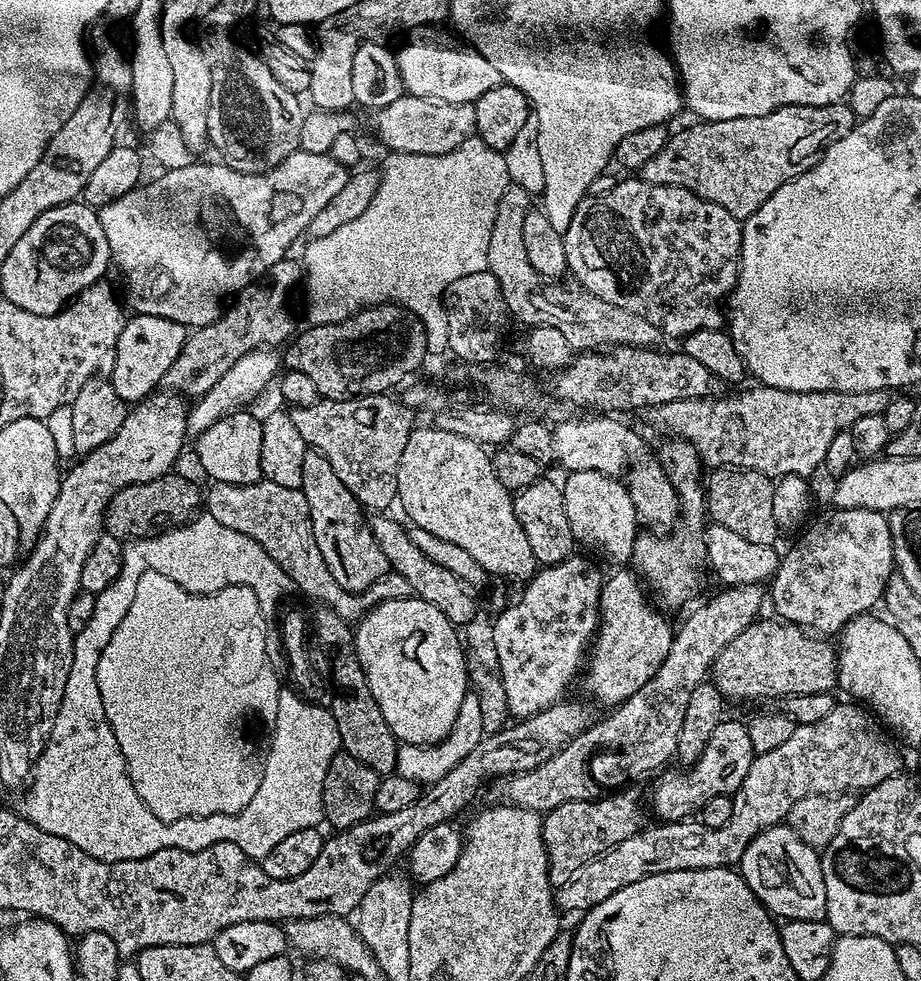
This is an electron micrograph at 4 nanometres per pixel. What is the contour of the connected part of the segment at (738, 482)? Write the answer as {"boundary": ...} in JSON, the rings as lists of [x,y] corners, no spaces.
{"boundary":[[[714,468],[706,476],[706,512],[715,523],[728,527],[749,542],[775,545],[778,529],[774,522],[773,477],[749,468]]]}

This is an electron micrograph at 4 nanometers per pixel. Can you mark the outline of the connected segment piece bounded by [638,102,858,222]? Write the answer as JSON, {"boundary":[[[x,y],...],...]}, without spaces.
{"boundary":[[[847,103],[826,106],[791,104],[770,114],[692,122],[681,132],[673,131],[666,146],[639,170],[639,179],[662,186],[678,186],[730,210],[741,222],[748,219],[774,190],[806,174],[838,138],[846,138],[858,123]]]}

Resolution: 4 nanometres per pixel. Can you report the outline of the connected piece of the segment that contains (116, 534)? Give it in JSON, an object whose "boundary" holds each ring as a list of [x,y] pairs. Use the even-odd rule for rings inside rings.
{"boundary":[[[170,471],[162,478],[154,478],[150,482],[138,482],[134,486],[126,486],[118,490],[118,494],[110,498],[108,509],[102,514],[103,531],[122,542],[131,542],[173,526],[187,524],[201,511],[201,508],[201,485],[188,482],[186,478]]]}

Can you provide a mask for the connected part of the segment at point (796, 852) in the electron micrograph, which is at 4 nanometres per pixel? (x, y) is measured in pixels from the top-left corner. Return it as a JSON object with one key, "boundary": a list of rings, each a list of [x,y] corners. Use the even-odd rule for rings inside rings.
{"boundary":[[[781,822],[762,830],[746,854],[742,854],[738,871],[754,890],[756,897],[773,917],[786,920],[823,920],[826,910],[826,882],[822,878],[821,853],[811,848],[787,823]]]}

